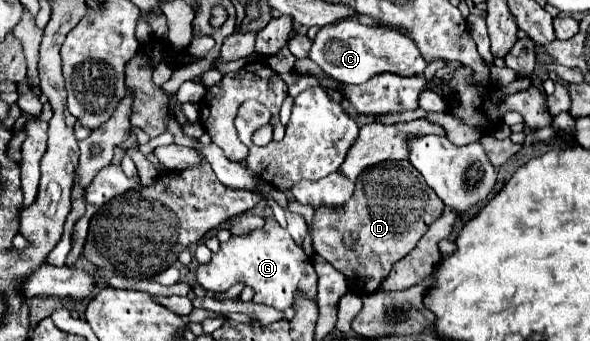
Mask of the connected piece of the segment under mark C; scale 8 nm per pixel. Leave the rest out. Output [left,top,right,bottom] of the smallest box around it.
[307,19,425,85]

